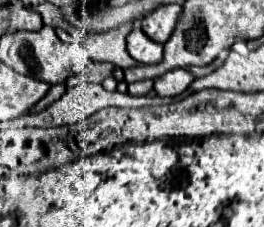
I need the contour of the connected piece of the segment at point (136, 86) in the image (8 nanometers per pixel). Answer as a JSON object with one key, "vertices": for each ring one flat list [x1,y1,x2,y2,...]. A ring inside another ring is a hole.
{"vertices":[[138,80,134,84,128,84,128,92,132,96,144,96,152,90,152,86,154,86,154,80]]}

